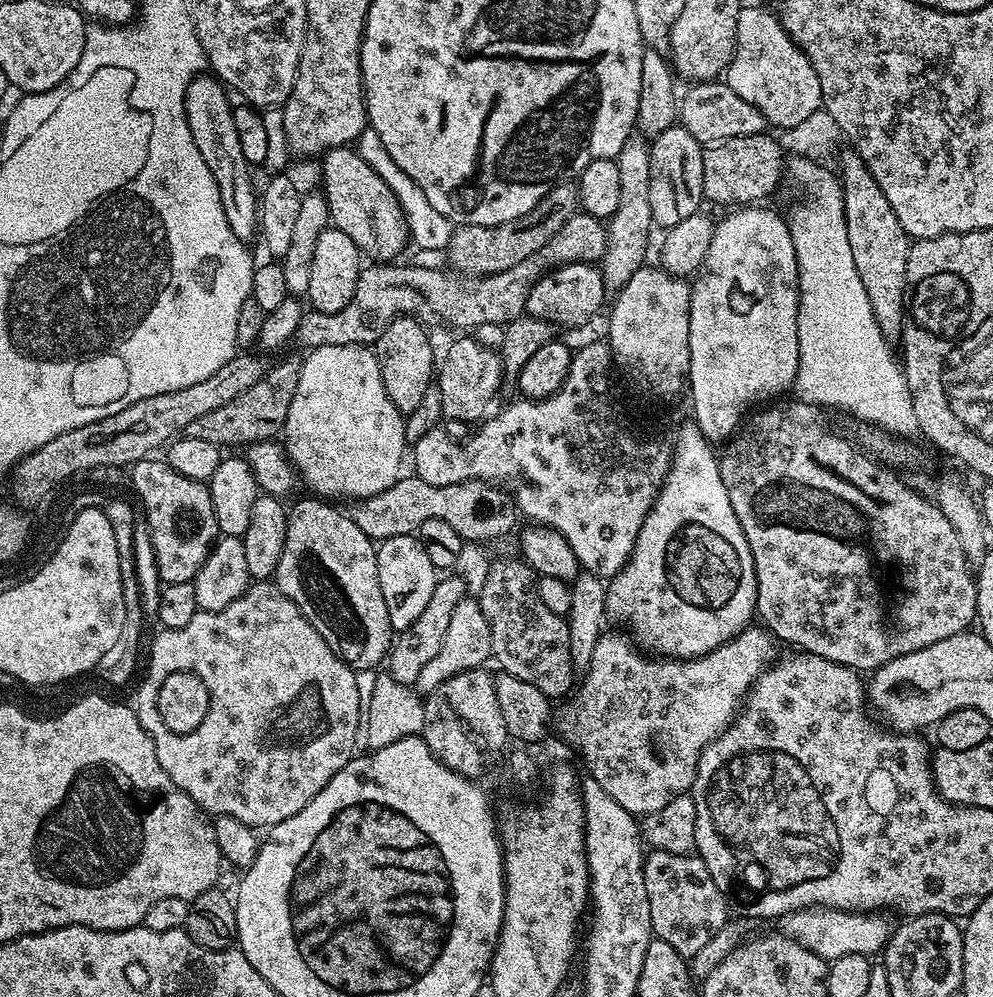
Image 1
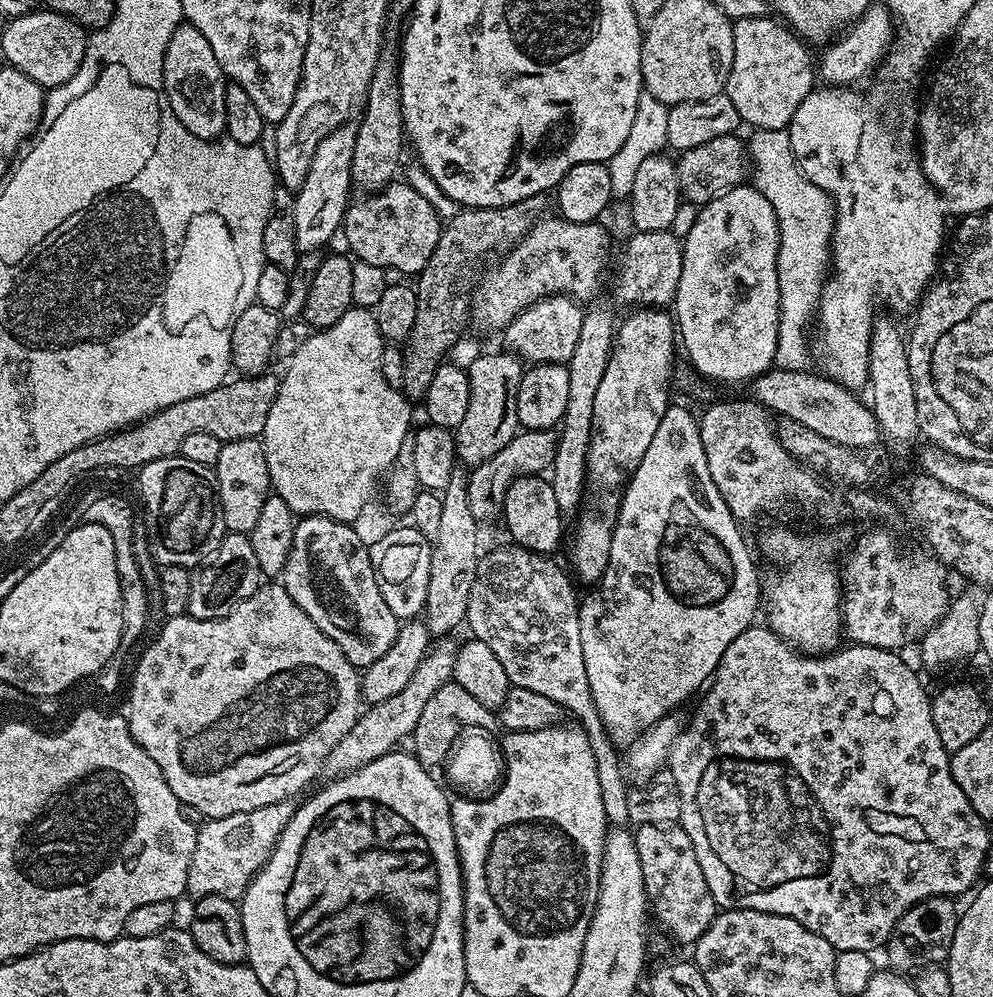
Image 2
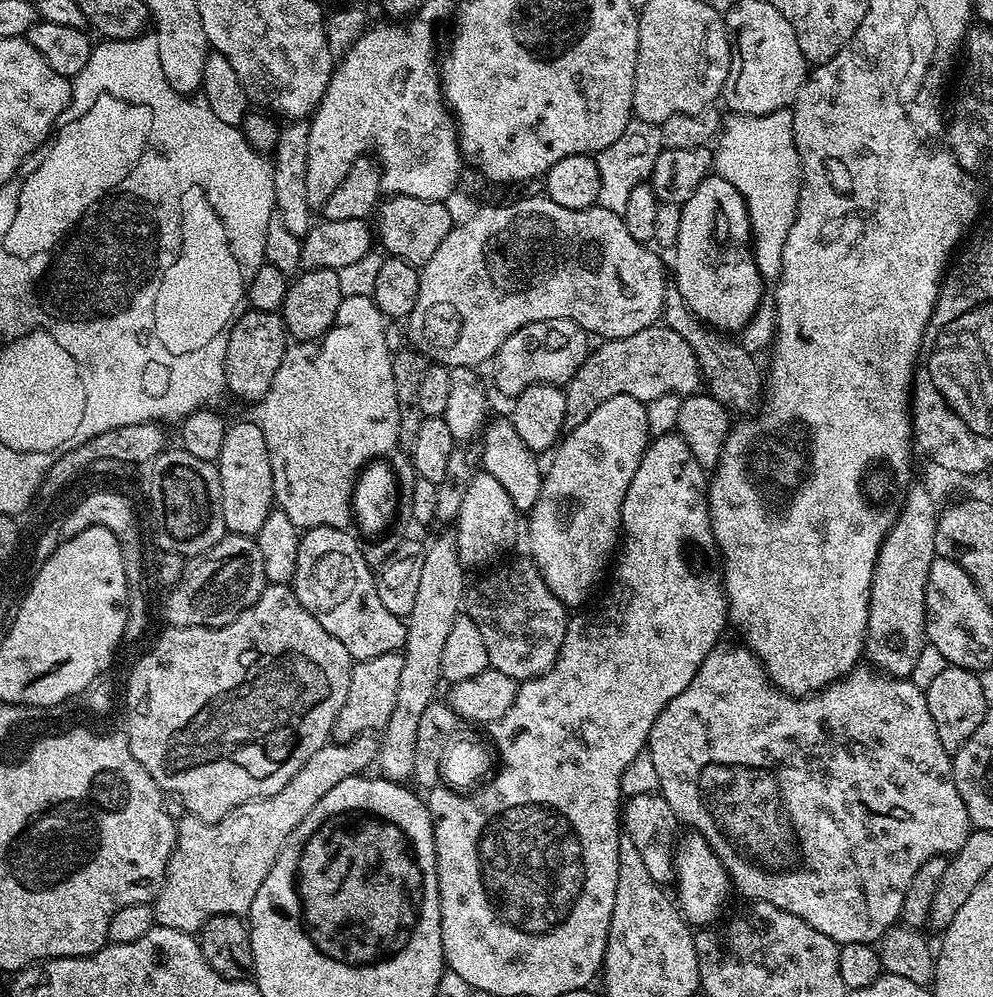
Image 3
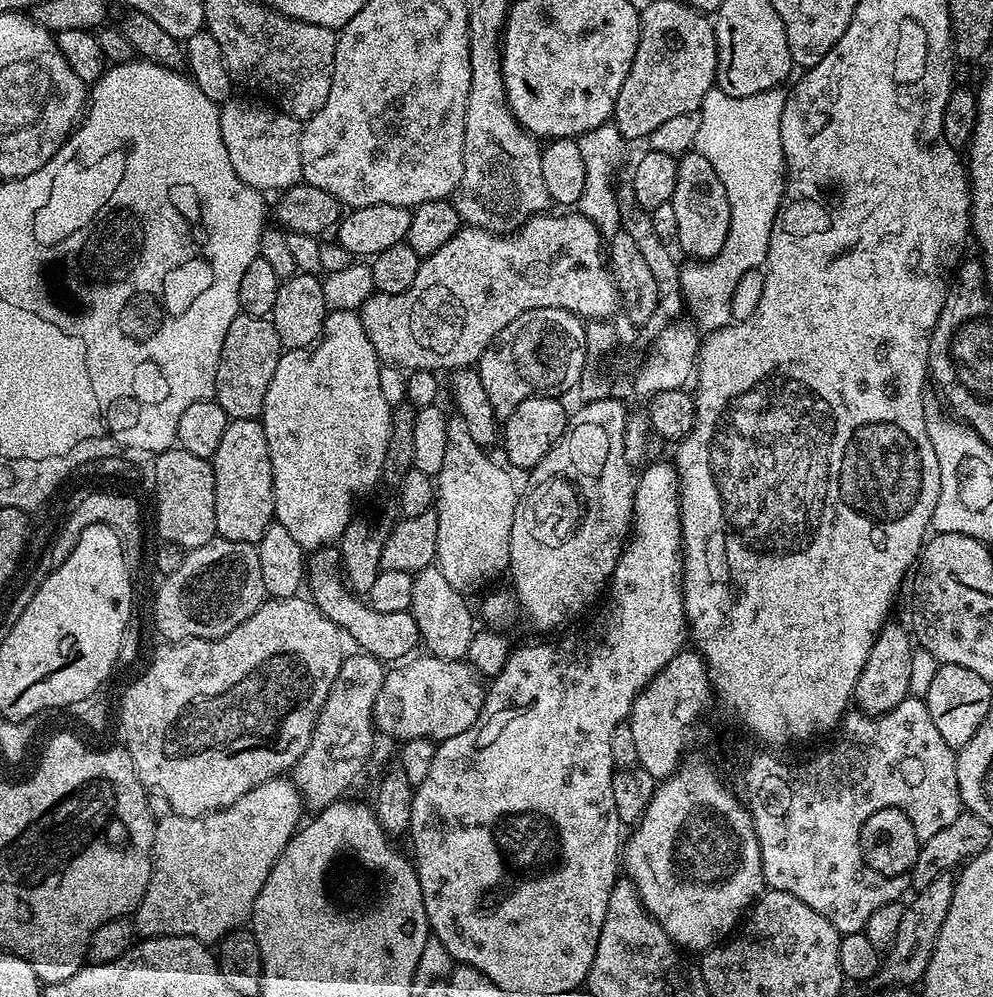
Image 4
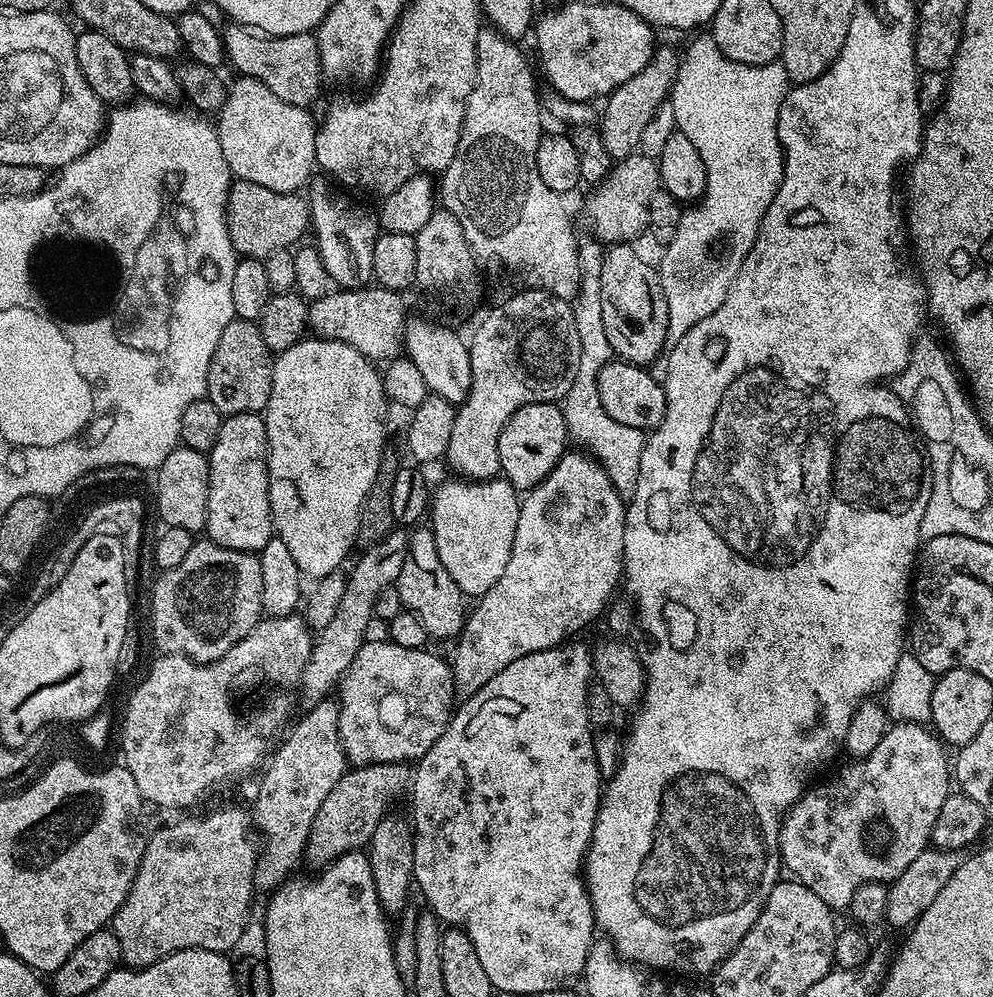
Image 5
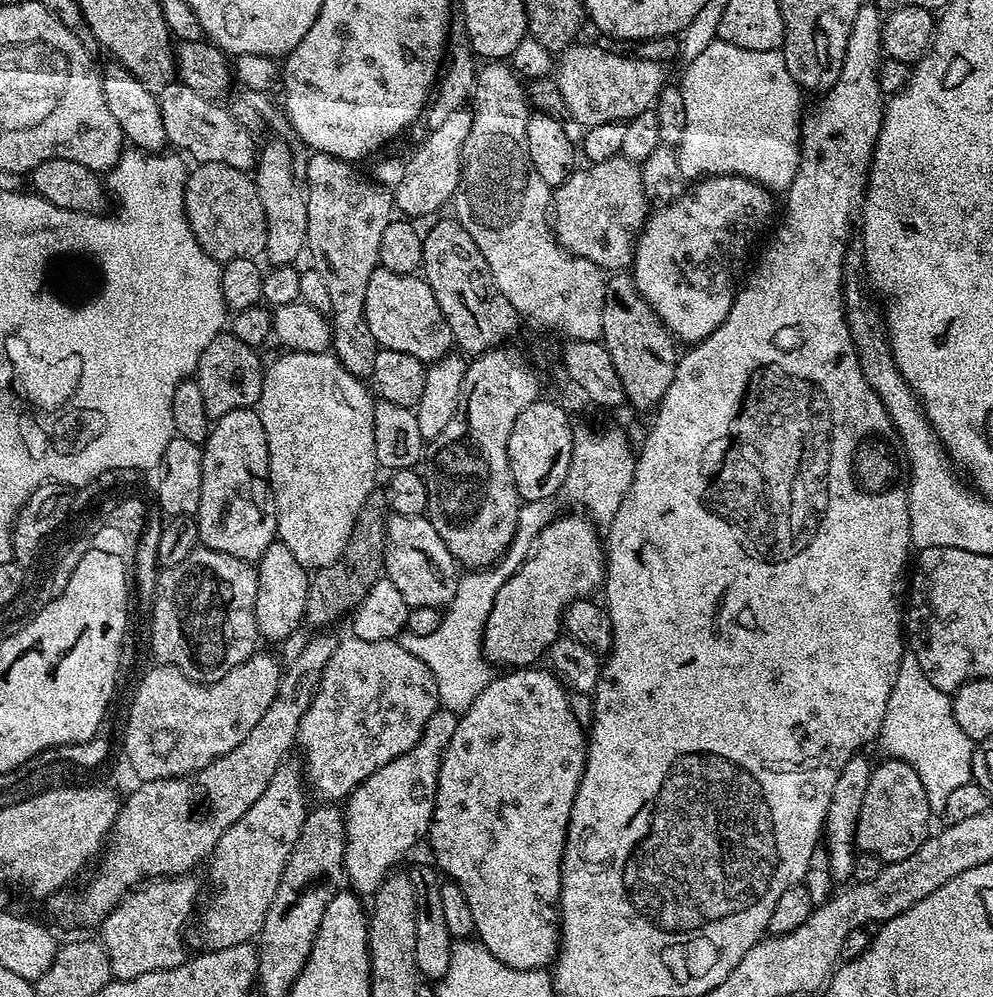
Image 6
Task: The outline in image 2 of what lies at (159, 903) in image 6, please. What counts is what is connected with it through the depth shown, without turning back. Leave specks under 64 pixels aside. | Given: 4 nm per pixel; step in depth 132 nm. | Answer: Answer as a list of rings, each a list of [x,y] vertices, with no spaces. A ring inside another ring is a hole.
[[[444,638],[440,644],[433,647],[418,662],[418,670],[414,670],[414,678],[406,686],[406,690],[398,690],[394,698],[386,698],[386,702],[378,702],[371,705],[367,710],[361,711],[357,716],[350,734],[330,750],[330,754],[324,760],[322,769],[323,775],[328,778],[339,778],[350,775],[354,770],[382,758],[387,752],[393,751],[397,747],[399,740],[407,741],[418,726],[418,718],[422,718],[422,709],[426,702],[434,698],[434,694],[442,686],[453,683],[452,671],[456,661],[457,641],[452,638]],[[292,800],[274,802],[254,810],[230,814],[217,820],[205,819],[196,830],[194,858],[190,858],[187,895],[192,898],[221,896],[239,901],[250,882],[264,869],[282,830],[297,810]]]

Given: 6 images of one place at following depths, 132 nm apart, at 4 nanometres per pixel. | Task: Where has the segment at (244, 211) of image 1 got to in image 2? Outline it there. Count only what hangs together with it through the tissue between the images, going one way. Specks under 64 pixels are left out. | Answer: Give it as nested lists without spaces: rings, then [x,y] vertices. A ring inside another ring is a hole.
[[[181,22],[174,30],[170,42],[166,46],[164,55],[164,89],[170,102],[170,110],[194,135],[203,140],[215,141],[223,137],[226,132],[226,77],[222,66],[218,66],[218,58],[214,58],[214,50],[210,50],[210,42],[202,35],[202,30],[195,28],[193,24]]]

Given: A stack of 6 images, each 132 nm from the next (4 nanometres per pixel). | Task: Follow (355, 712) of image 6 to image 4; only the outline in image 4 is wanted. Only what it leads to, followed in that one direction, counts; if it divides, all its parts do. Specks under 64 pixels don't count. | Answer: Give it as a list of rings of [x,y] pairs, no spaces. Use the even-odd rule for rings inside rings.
[[[431,654],[423,655],[389,667],[384,674],[382,690],[374,702],[372,722],[375,731],[385,732],[397,742],[439,742],[454,738],[454,734],[462,734],[462,730],[470,730],[470,726],[476,724],[484,705],[486,688],[471,664],[464,660],[443,660]]]

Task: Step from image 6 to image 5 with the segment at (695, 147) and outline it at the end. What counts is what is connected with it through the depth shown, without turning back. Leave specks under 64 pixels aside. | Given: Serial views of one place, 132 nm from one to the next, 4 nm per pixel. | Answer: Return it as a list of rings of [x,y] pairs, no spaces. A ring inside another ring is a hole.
[[[696,34],[684,50],[680,70],[672,84],[670,102],[674,106],[676,127],[702,154],[706,166],[706,190],[699,202],[685,207],[680,214],[677,233],[666,246],[668,260],[658,264],[660,285],[668,307],[668,338],[676,341],[690,330],[702,318],[710,318],[718,306],[728,296],[732,281],[736,279],[736,270],[754,246],[758,226],[778,194],[778,186],[784,177],[784,151],[778,138],[778,110],[784,96],[788,93],[790,81],[784,65],[779,62],[771,64],[743,64],[734,62],[722,54],[715,40],[708,34]],[[720,240],[728,240],[728,249],[721,260],[708,256],[708,247]]]

